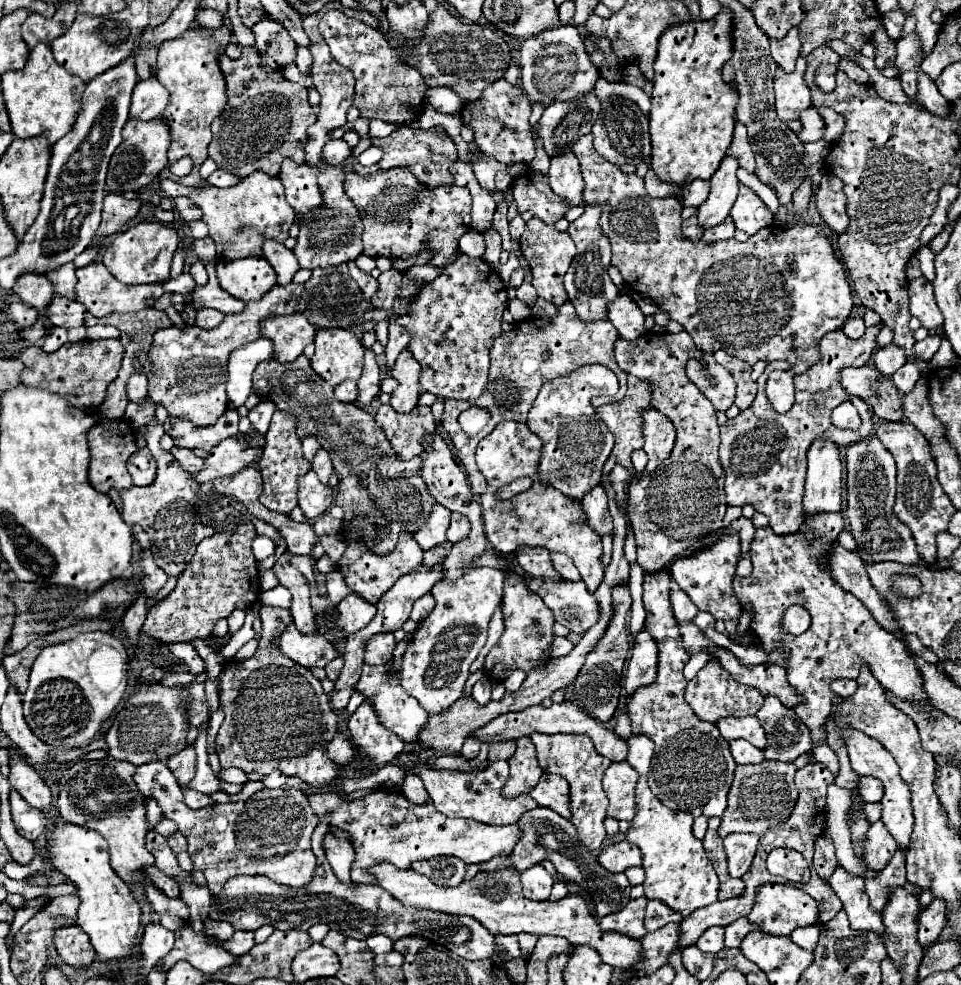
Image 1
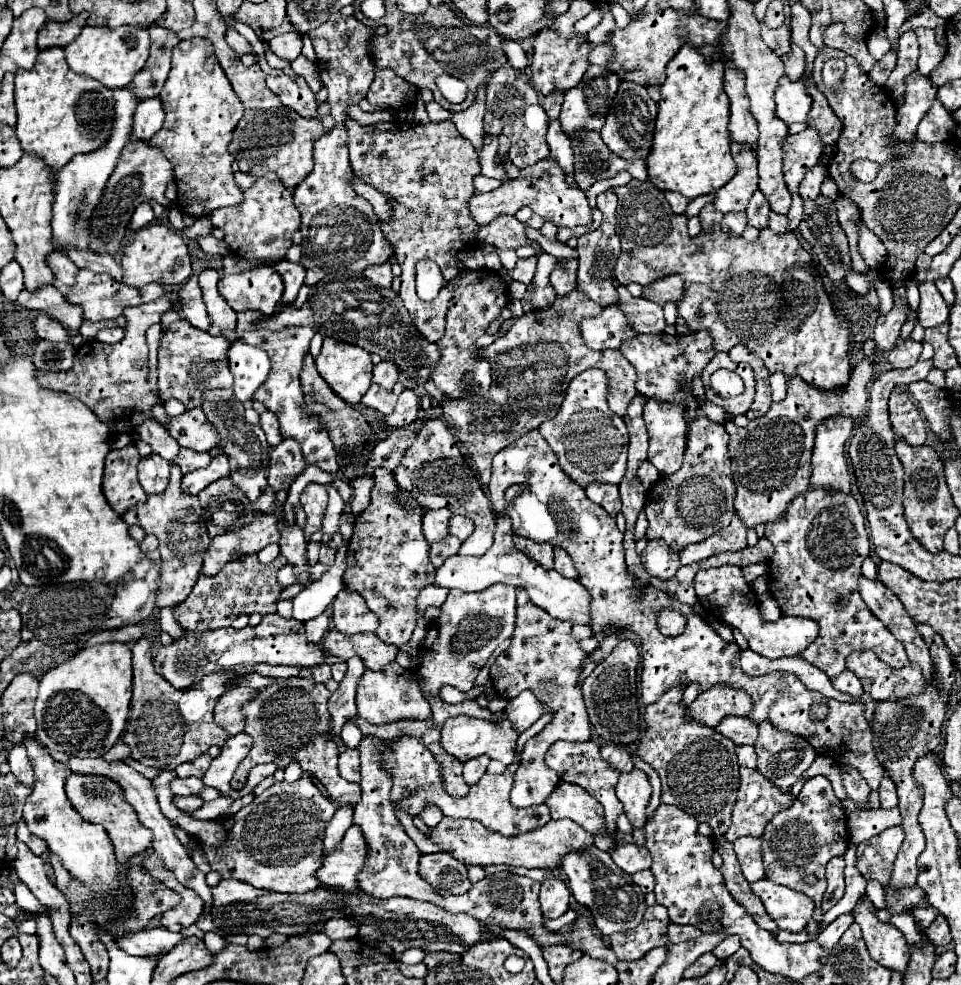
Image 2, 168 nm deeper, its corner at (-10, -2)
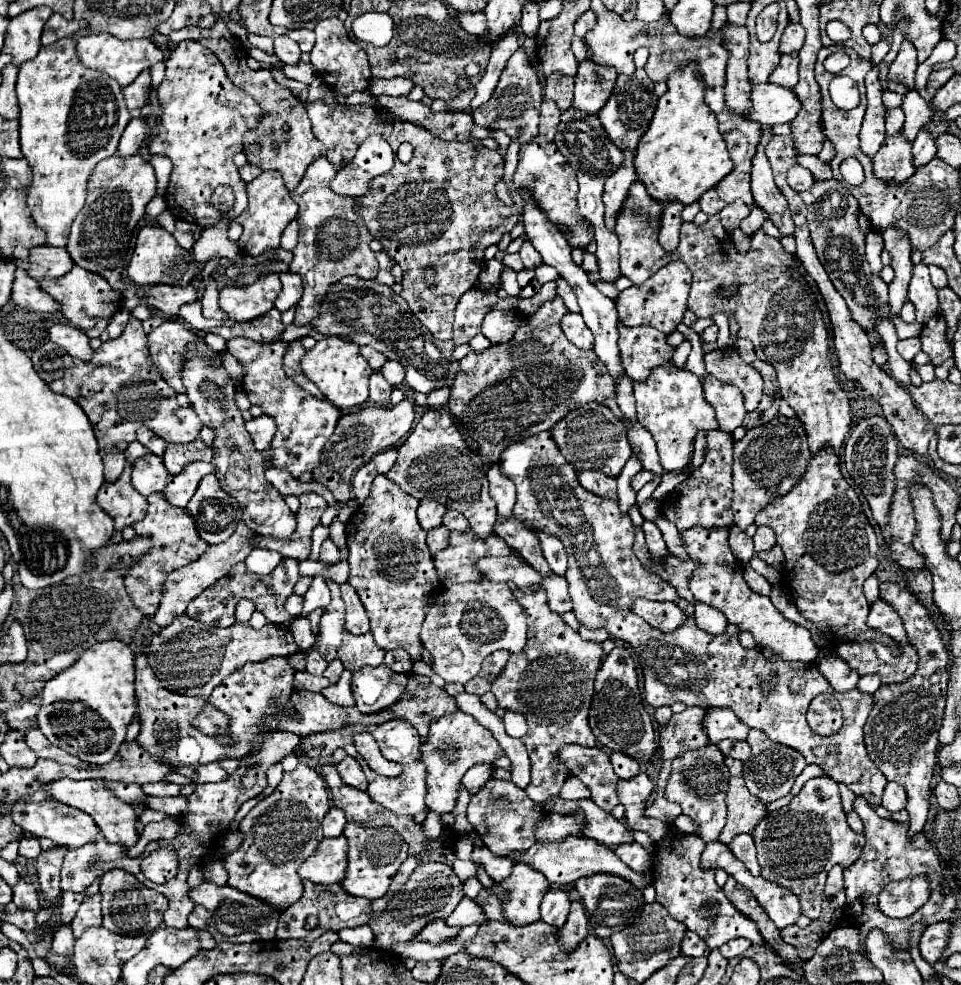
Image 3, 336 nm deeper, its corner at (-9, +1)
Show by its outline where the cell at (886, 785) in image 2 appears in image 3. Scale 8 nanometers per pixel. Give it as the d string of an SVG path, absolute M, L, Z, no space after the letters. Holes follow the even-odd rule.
M888 783L886 791L882 795L882 807L888 809L890 813L902 811L906 807L906 791L898 783Z

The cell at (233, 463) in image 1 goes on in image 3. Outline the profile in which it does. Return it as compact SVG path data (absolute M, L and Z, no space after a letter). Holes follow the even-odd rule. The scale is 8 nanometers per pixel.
M190 463L182 473L168 477L168 485L162 491L164 499L174 507L186 507L196 491L196 483L208 473L214 473L212 463Z

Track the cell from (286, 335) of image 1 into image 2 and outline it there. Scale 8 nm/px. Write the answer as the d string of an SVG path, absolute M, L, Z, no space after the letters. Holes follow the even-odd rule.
M287 326L283 330L259 328L255 332L243 334L243 340L247 344L259 346L271 358L269 378L259 386L259 390L253 398L263 402L267 410L277 414L283 438L297 438L301 450L305 450L305 458L309 458L309 464L317 462L323 470L337 470L339 464L337 464L337 454L335 454L333 442L329 440L327 430L323 430L319 426L319 420L305 414L305 408L303 408L305 400L303 400L303 392L299 386L299 372L303 368L303 358L309 352L309 342L311 342L313 334L315 334L315 330L311 326Z

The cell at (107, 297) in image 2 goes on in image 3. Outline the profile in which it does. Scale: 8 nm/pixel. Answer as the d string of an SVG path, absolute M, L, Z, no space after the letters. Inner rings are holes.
M76 265L58 279L42 279L40 289L58 301L60 313L78 329L92 329L94 319L112 317L114 311L118 311L118 291L112 291L106 279L100 279Z

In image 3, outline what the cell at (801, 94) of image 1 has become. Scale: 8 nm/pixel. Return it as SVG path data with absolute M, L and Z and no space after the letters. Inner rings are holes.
M772 83L754 87L750 101L752 107L744 113L744 117L768 127L776 123L790 123L796 117L796 111L800 111L796 95L790 89L776 87Z

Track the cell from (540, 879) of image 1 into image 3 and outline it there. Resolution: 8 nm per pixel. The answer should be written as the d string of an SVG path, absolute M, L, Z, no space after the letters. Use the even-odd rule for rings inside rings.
M552 889L548 891L548 895L544 895L544 901L540 905L540 915L544 923L562 927L568 919L568 911L570 911L570 899L564 891Z

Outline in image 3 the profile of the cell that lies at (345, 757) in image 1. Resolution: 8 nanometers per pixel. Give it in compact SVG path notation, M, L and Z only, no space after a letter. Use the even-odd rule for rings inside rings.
M346 757L342 763L336 765L338 769L338 775L342 777L342 781L350 787L356 787L360 791L366 791L366 779L364 779L364 773L362 773L362 767L358 765L358 761L354 757Z

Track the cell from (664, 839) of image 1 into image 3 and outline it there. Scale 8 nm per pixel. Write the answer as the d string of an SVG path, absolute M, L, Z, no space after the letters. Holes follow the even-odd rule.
M670 827L666 839L658 841L652 865L656 901L662 903L676 921L698 933L710 949L716 949L736 937L750 939L754 945L764 943L764 939L760 939L760 931L756 931L756 923L752 923L752 919L744 919L744 915L740 915L732 903L728 903L726 895L714 881L714 871L700 869L700 855L704 851L704 845L706 843L702 839L696 839L696 835L680 833L674 827Z

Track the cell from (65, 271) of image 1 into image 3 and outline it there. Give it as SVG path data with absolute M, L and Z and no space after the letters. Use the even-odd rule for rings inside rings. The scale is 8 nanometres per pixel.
M32 247L30 255L26 261L16 261L18 267L22 267L30 277L34 279L58 279L66 271L74 267L72 259L68 259L66 249L56 249L56 247Z

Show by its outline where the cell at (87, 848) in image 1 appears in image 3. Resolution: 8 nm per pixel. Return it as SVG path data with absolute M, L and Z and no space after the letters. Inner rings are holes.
M40 787L40 791L36 791L34 795L14 803L12 821L16 825L20 825L22 831L26 831L26 833L34 833L38 837L48 837L56 845L66 845L70 849L76 849L82 843L92 841L100 833L100 829L96 827L96 823L90 815L86 815L74 807L68 807L64 803L56 803L54 799L48 799L48 795L44 795L44 787Z

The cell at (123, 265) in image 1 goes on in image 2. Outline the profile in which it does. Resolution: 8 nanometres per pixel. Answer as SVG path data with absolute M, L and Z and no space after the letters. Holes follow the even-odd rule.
M149 224L129 236L129 240L123 246L121 268L123 282L135 288L141 288L149 282L161 282L167 286L185 284L191 278L191 260L185 240L179 234L175 234L173 228L167 228L163 224Z

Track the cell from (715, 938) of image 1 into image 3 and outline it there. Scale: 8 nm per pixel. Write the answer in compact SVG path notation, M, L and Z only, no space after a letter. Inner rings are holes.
M732 939L732 941L724 943L724 945L720 947L720 951L722 951L722 955L724 955L726 959L732 959L732 957L742 955L750 945L752 945L752 943L748 943L748 939Z

